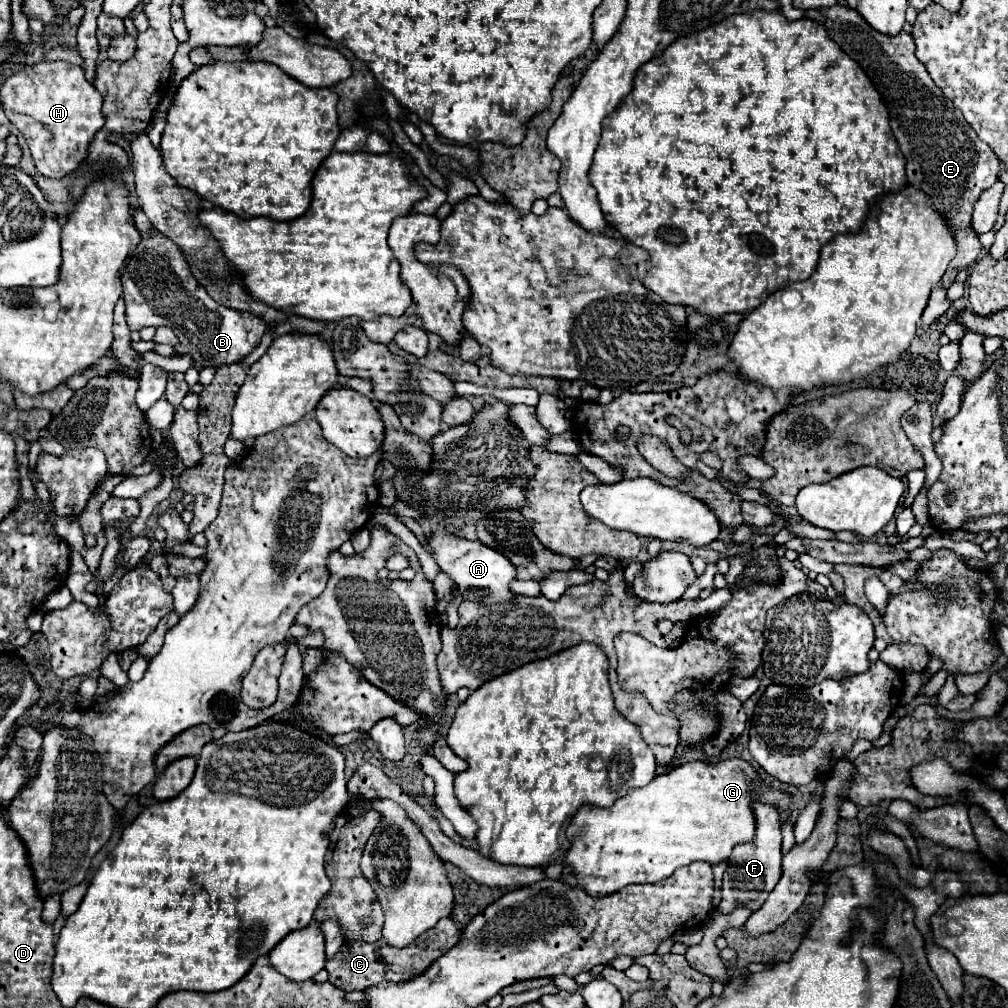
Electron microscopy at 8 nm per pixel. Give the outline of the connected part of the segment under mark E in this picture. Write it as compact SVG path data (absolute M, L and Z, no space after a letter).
M839 4L829 6L829 8L807 10L805 18L821 24L829 32L829 38L843 52L847 52L857 64L861 64L863 70L867 70L865 74L877 86L883 102L889 108L891 130L893 130L893 134L895 134L895 138L899 142L899 148L901 148L901 152L903 152L903 156L907 160L907 180L909 180L909 184L913 188L925 192L933 200L933 208L943 216L943 220L947 222L947 226L951 228L953 234L959 232L959 230L971 228L973 204L977 202L977 198L987 188L991 188L995 184L995 180L997 180L997 176L1001 172L999 160L997 160L995 152L977 138L975 130L967 124L963 114L953 106L953 102L931 80L929 72L925 70L925 64L921 64L919 58L915 56L913 38L909 34L905 34L905 32L901 32L897 38L881 34L875 28L871 28L857 10L853 10L849 6L839 6Z

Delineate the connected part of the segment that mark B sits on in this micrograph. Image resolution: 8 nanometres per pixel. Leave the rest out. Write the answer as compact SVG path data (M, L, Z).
M151 228L147 238L141 238L139 242L139 260L129 260L127 262L127 274L123 276L123 300L127 306L127 324L131 330L141 330L147 326L169 326L179 338L179 346L175 346L177 354L191 354L199 364L209 364L209 366L221 366L221 364L233 364L241 362L253 348L255 344L259 346L263 334L267 332L267 326L253 314L249 312L239 312L233 308L227 308L219 302L215 302L205 288L195 280L191 274L189 264L181 256L179 246L175 246L167 236Z

